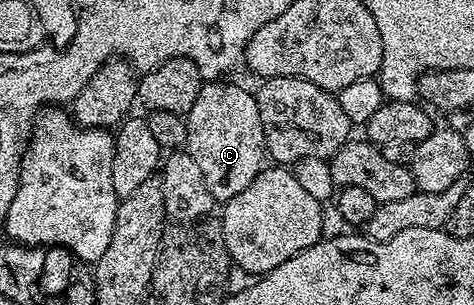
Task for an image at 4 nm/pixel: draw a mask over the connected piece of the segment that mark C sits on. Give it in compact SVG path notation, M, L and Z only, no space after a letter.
M231 80L204 81L197 100L193 100L193 108L185 115L186 152L193 156L201 171L201 180L205 180L205 188L209 188L219 204L233 200L237 192L245 192L265 166L261 112L257 112L254 93L227 81Z

